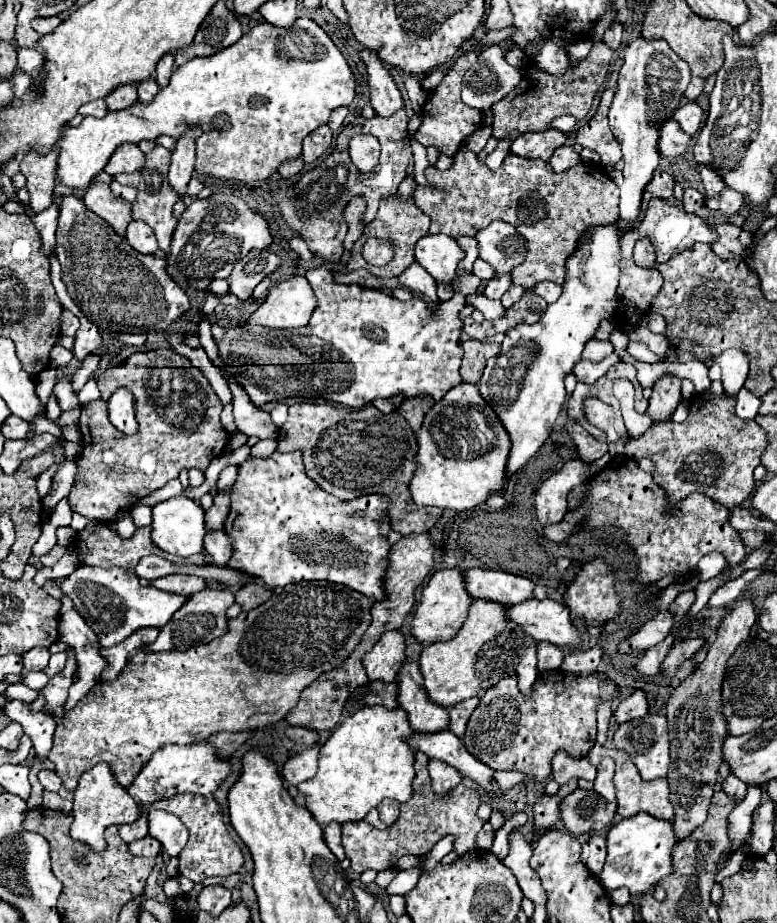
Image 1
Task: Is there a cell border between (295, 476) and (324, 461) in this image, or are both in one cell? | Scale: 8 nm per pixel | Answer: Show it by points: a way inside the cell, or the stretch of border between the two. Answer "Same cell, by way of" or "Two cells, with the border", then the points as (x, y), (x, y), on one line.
Two cells, with the border (277, 450), (279, 452), (300, 450), (303, 453), (304, 467), (308, 477), (313, 479), (324, 491), (331, 493), (339, 499)

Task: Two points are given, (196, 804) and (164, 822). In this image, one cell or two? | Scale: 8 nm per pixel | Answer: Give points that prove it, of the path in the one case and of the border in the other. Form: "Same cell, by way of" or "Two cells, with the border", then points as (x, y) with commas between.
Two cells, with the border (152, 806), (177, 815), (180, 821), (188, 828), (188, 842), (177, 857)

